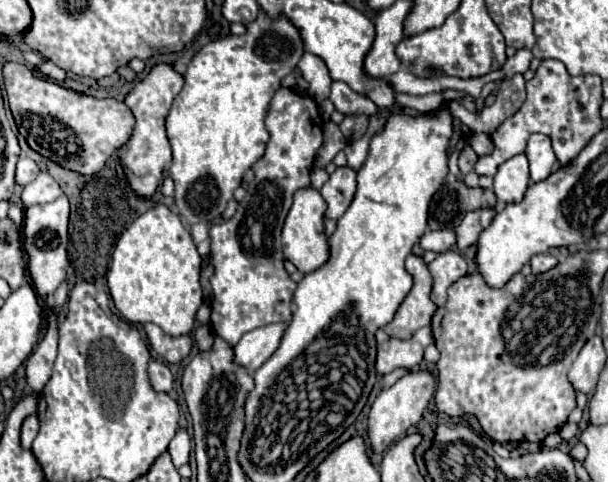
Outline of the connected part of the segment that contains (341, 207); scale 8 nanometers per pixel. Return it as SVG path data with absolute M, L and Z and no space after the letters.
M345 165L345 167L337 167L329 181L321 187L321 195L327 201L327 213L325 217L331 219L339 219L351 205L355 191L357 191L357 181L355 181L355 171Z

